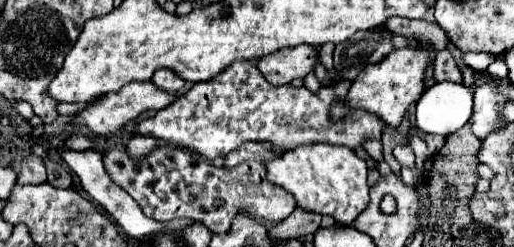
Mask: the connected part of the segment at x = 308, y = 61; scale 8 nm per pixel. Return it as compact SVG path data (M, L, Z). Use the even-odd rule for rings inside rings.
M297 45L281 49L273 55L259 59L259 71L271 85L287 85L293 79L309 75L319 61L319 49L309 45Z

